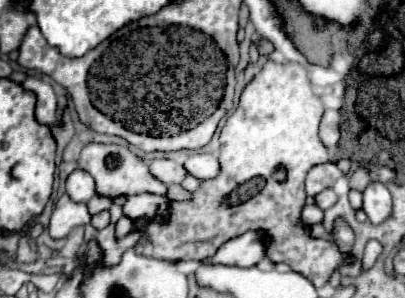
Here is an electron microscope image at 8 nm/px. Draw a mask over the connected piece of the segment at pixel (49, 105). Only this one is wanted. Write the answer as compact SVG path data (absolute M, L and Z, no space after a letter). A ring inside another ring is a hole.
M28 77L24 83L22 83L26 89L34 91L36 97L38 97L38 103L36 103L36 119L44 125L54 125L56 123L56 111L58 111L58 101L56 101L56 95L52 91L52 87L48 83L44 83L42 79L36 79L36 77Z

